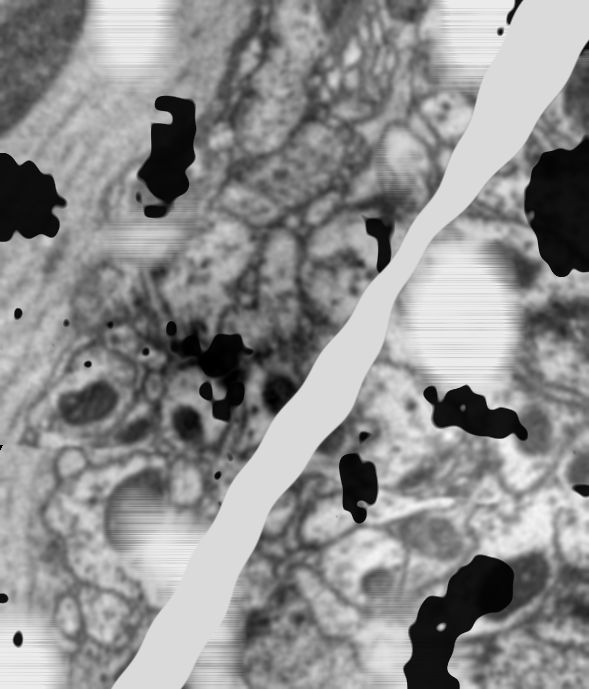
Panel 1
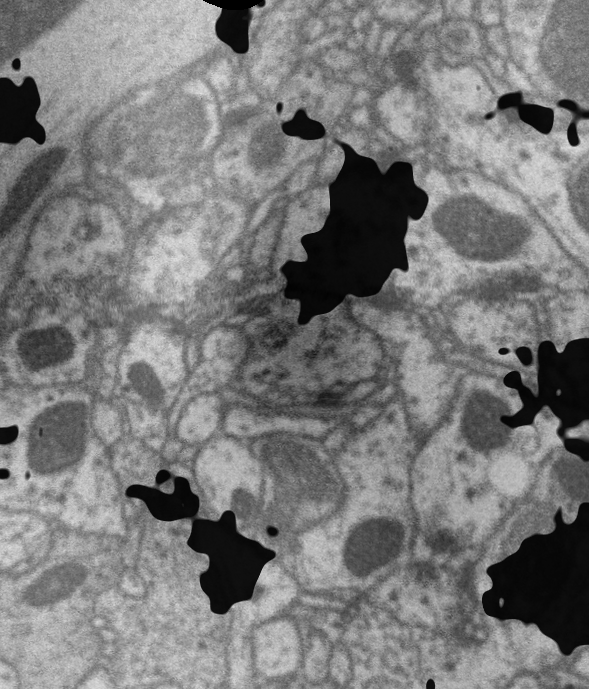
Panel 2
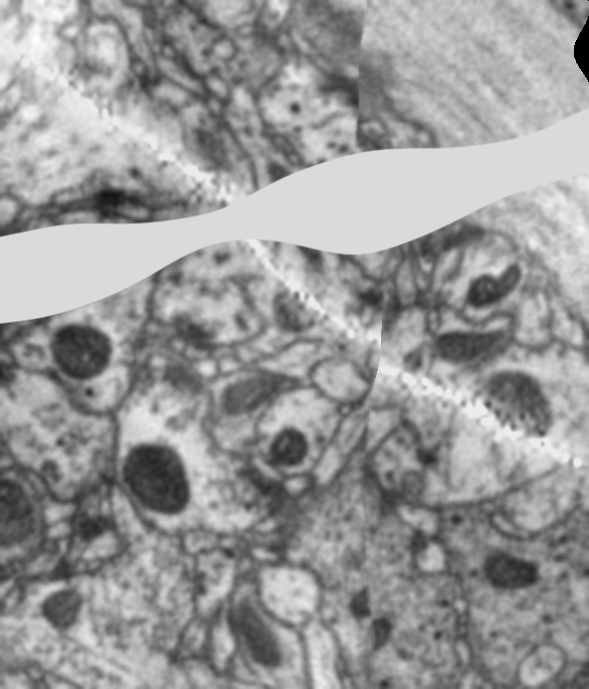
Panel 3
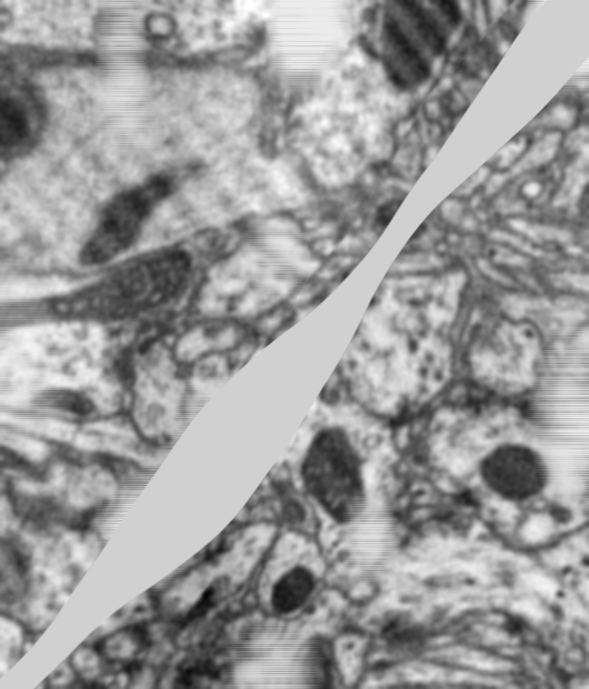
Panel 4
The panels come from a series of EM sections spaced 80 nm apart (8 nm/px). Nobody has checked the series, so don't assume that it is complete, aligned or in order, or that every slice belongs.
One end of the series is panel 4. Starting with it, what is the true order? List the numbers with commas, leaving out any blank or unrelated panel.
4, 3, 1, 2

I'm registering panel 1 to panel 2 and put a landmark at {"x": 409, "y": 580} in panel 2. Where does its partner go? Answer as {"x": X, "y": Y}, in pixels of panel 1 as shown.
{"x": 548, "y": 612}

